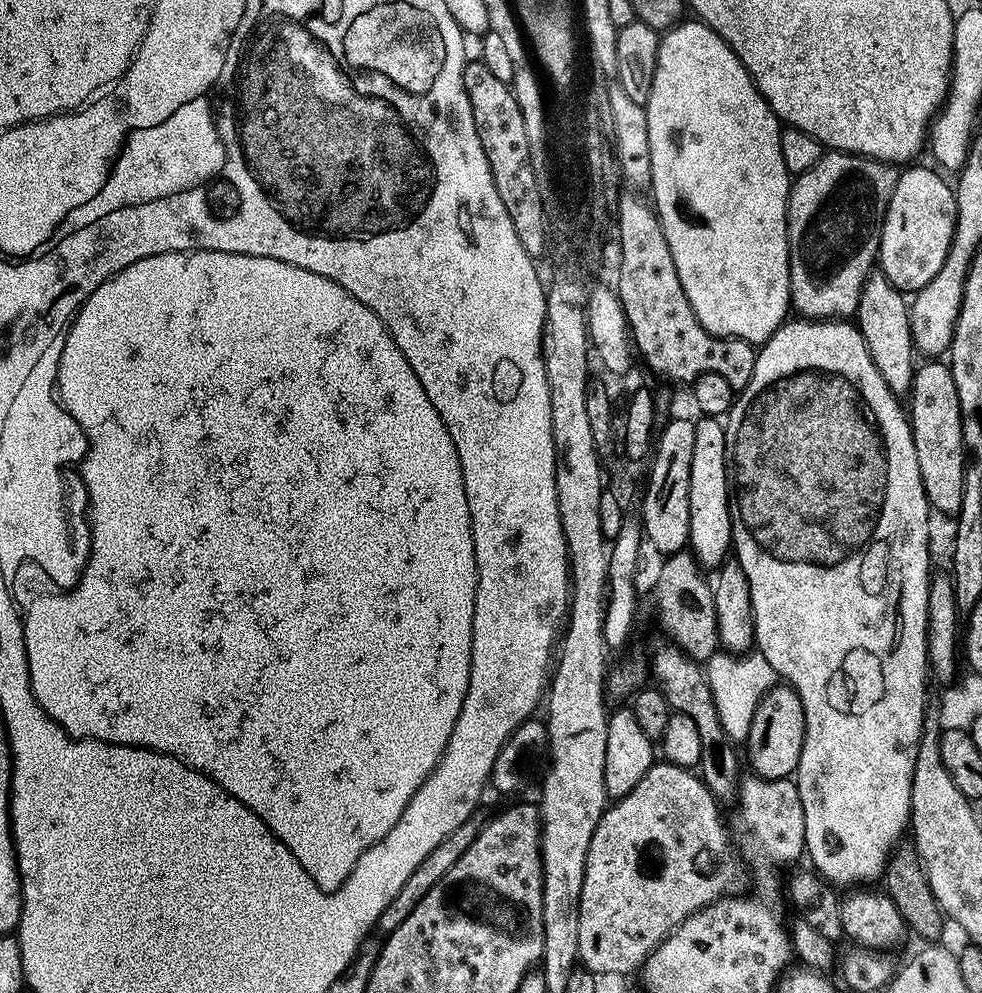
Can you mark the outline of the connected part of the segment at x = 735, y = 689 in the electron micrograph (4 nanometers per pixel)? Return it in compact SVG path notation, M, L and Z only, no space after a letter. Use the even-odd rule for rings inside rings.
M718 650L709 655L705 661L704 669L713 702L720 714L727 739L736 744L747 741L750 723L753 722L758 702L778 682L776 671L758 650L741 656L726 650Z

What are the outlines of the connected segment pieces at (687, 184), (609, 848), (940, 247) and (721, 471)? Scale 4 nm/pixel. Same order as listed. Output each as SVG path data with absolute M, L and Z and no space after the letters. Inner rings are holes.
M680 22L663 33L658 50L658 62L654 70L654 82L650 86L650 98L643 105L646 114L647 129L650 142L650 185L651 199L660 225L664 231L666 242L670 246L670 254L674 258L674 266L678 270L678 278L682 282L682 290L694 310L700 325L711 336L723 336L729 340L744 340L746 343L759 346L769 340L785 323L790 312L790 274L788 273L788 190L790 174L786 170L786 162L782 162L782 146L780 133L782 121L772 107L764 101L764 95L756 89L742 62L732 53L730 46L714 30L710 30L699 22Z
M667 762L653 763L646 774L642 774L642 782L630 790L630 794L619 797L615 802L609 803L604 809L604 817L598 822L594 830L594 838L590 838L590 850L586 854L586 870L582 878L582 898L580 899L580 913L578 914L578 957L579 963L597 977L620 976L623 972L632 972L643 965L645 958L663 942L675 928L690 914L704 908L724 896L740 894L745 891L744 883L749 883L750 872L743 859L738 855L733 841L730 839L726 820L720 817L721 805L710 789L704 784L701 777L692 768L684 768Z
M908 166L900 172L880 235L879 271L905 294L915 294L942 268L956 220L953 185L928 168Z
M716 418L695 421L694 462L690 462L690 552L705 569L719 569L733 551L732 515L728 505L728 459L724 424Z

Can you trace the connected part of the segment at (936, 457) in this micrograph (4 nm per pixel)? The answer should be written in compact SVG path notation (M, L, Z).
M947 363L924 364L917 367L915 376L912 377L912 412L910 408L910 423L912 425L912 437L914 438L914 450L918 454L918 474L922 474L922 486L926 490L926 498L933 509L940 512L959 513L962 506L962 490L964 489L964 462L966 449L962 436L964 415L960 409L958 400L958 386L954 382L954 374Z

